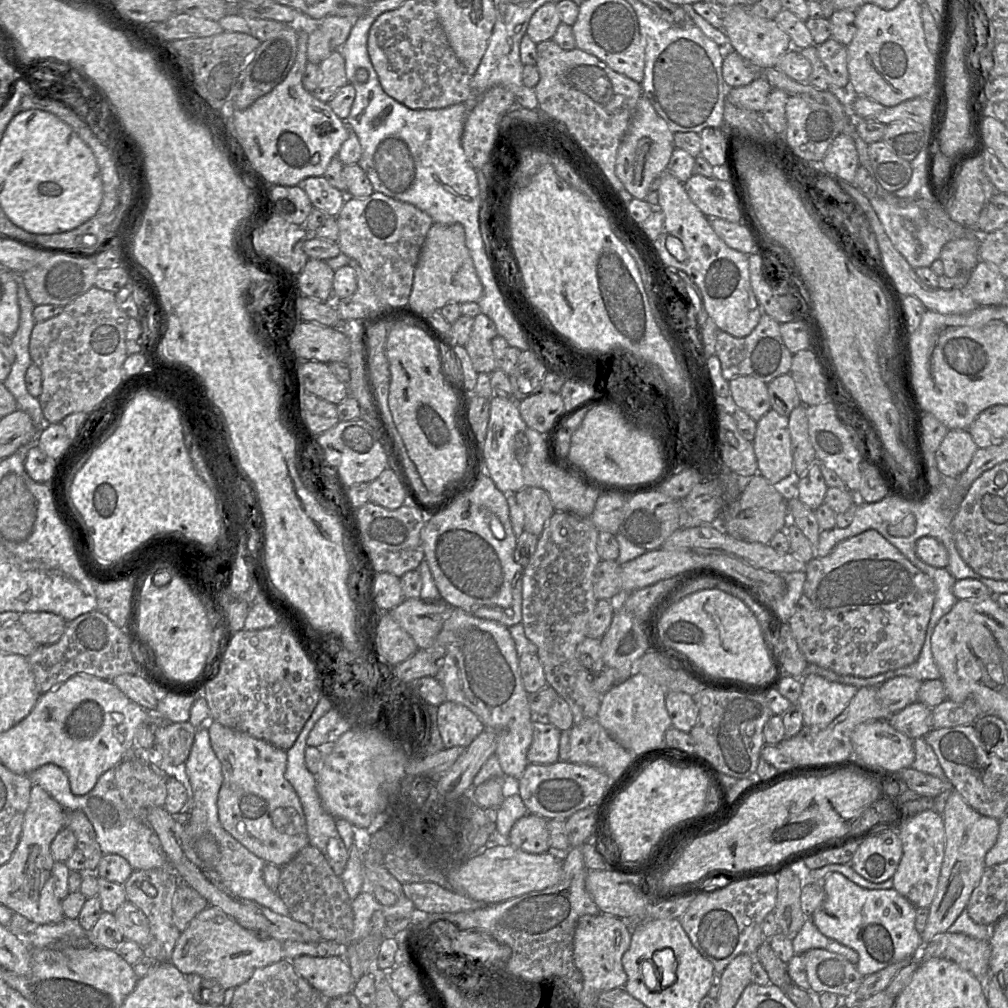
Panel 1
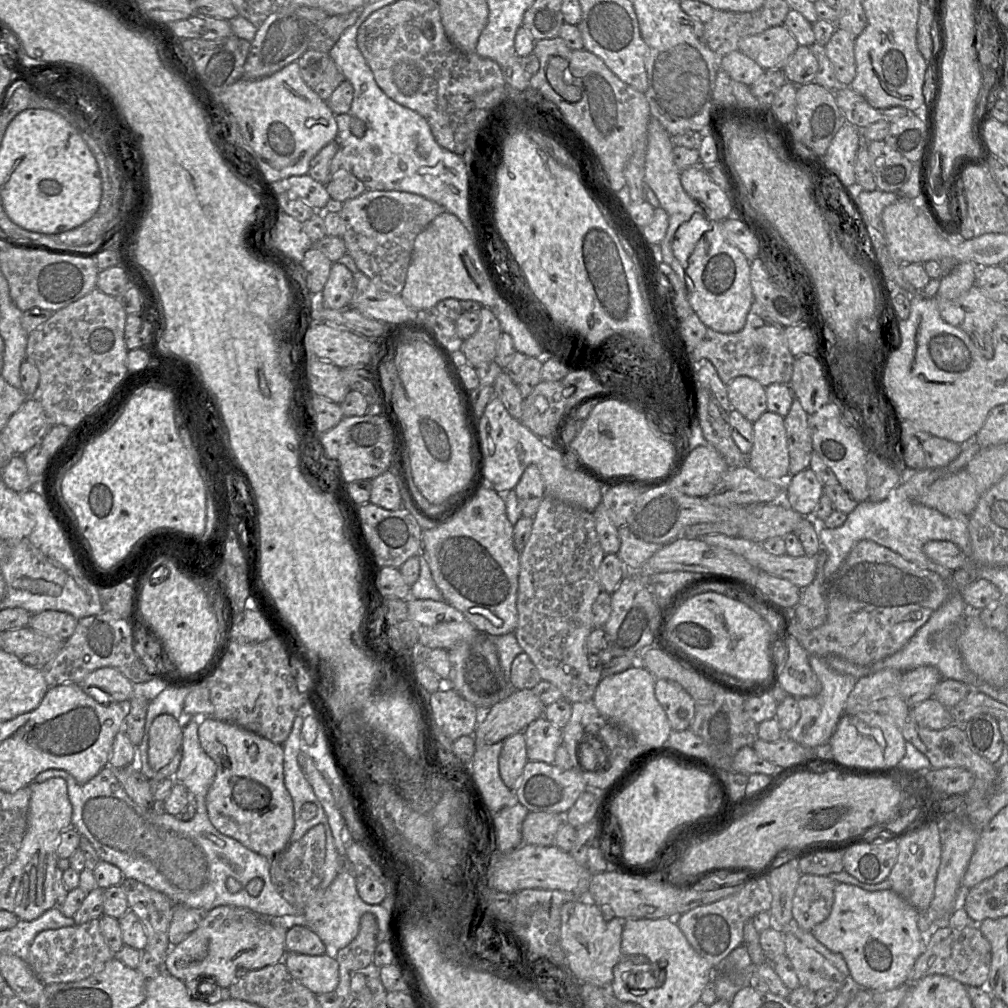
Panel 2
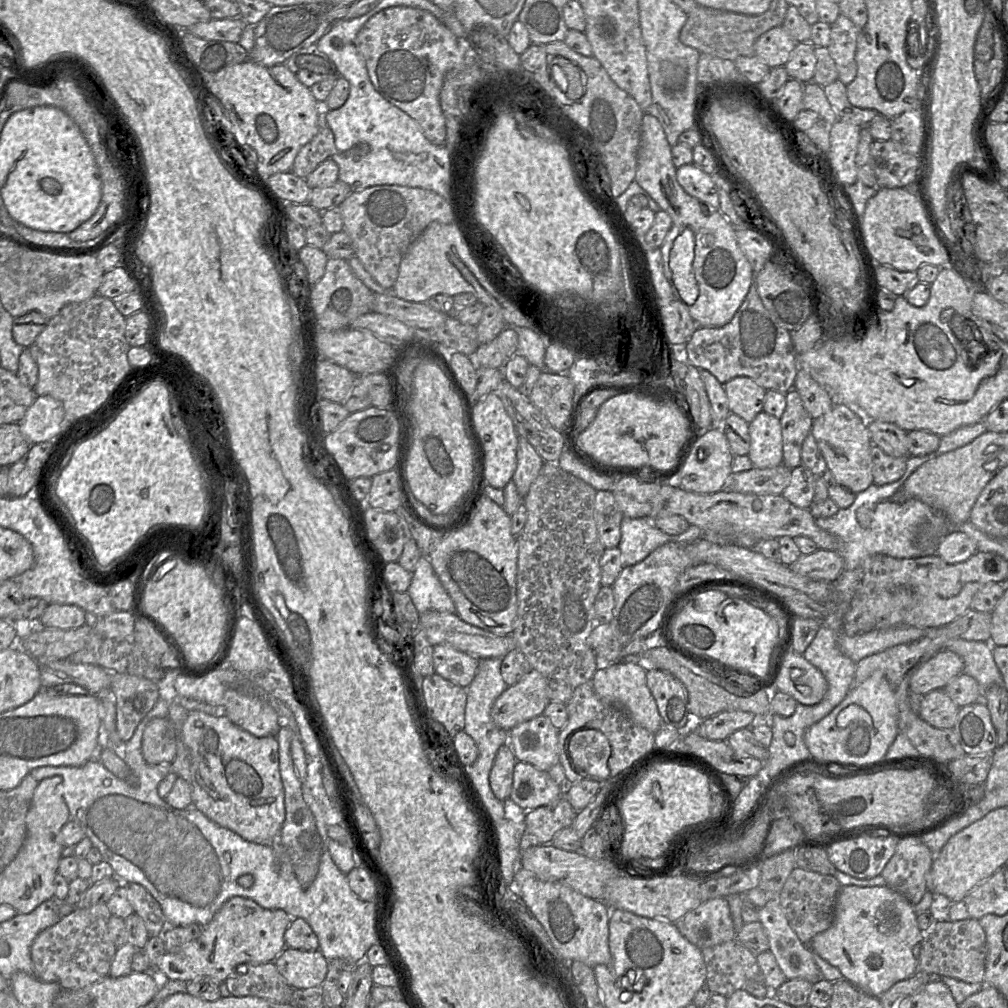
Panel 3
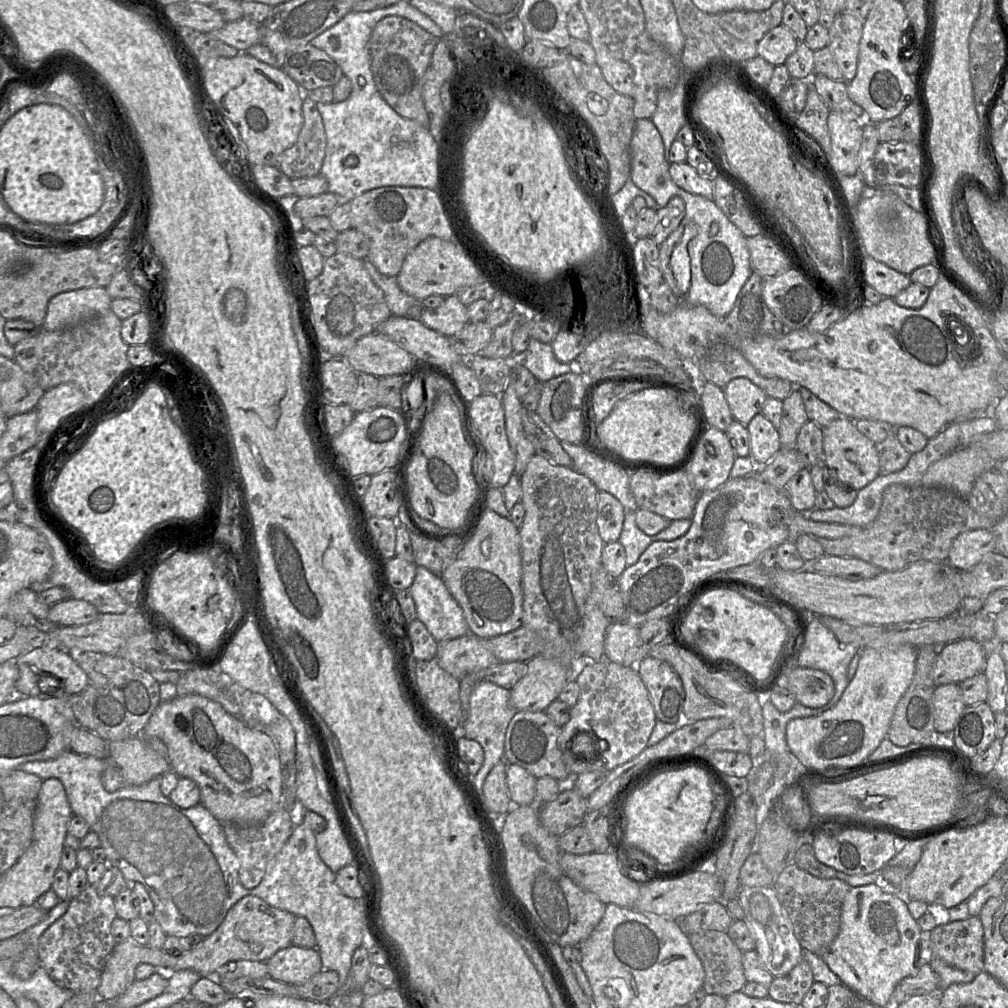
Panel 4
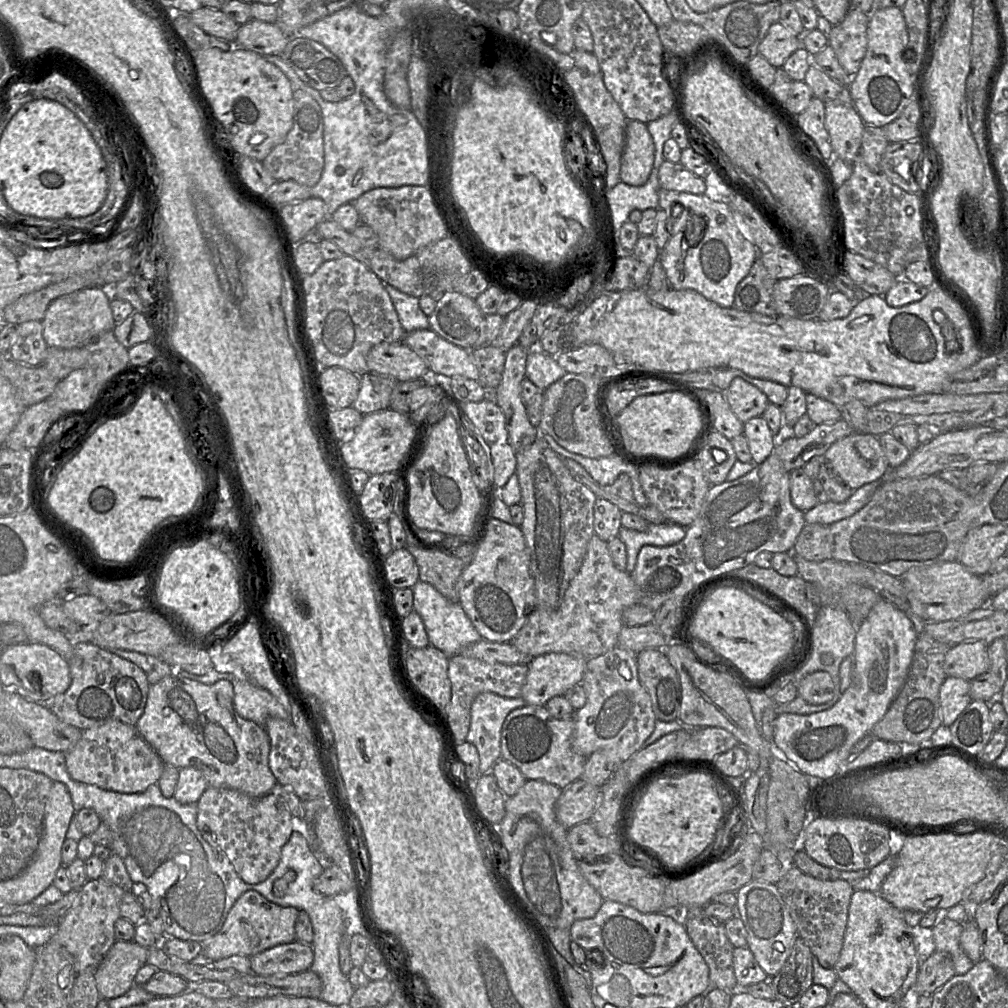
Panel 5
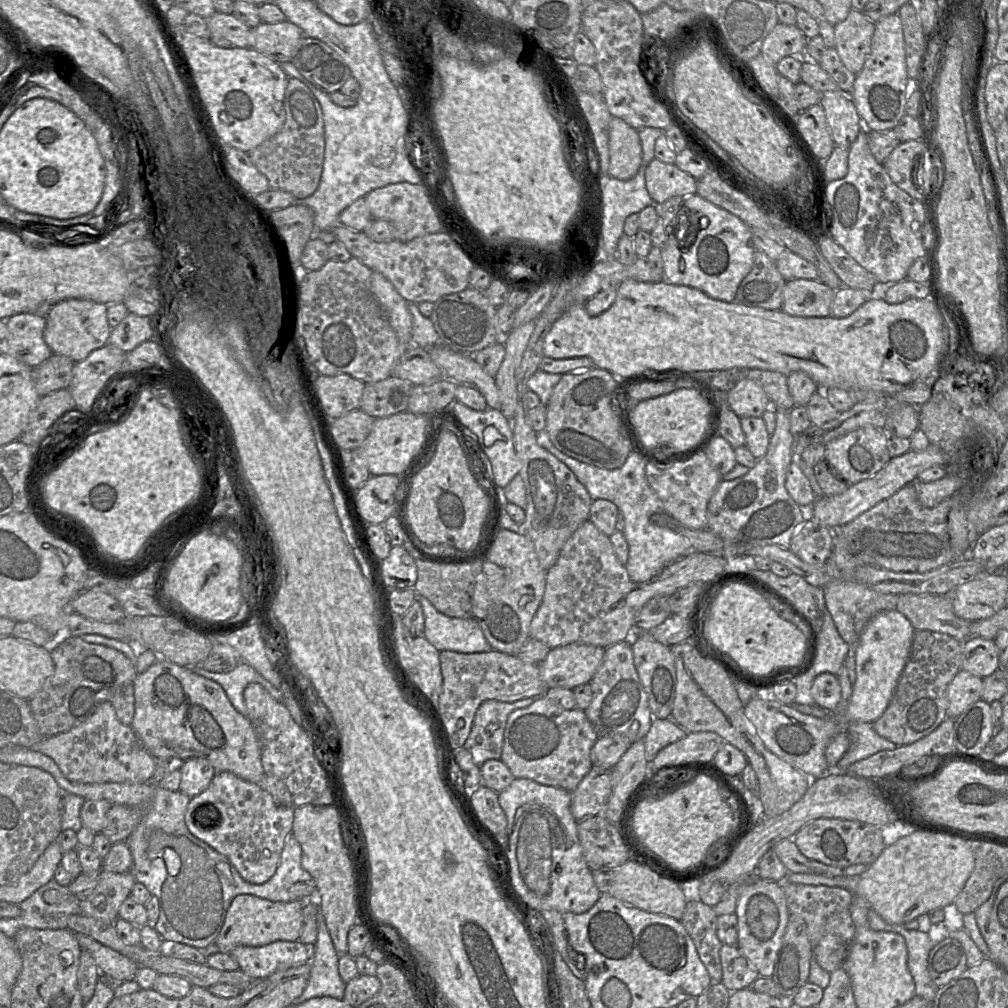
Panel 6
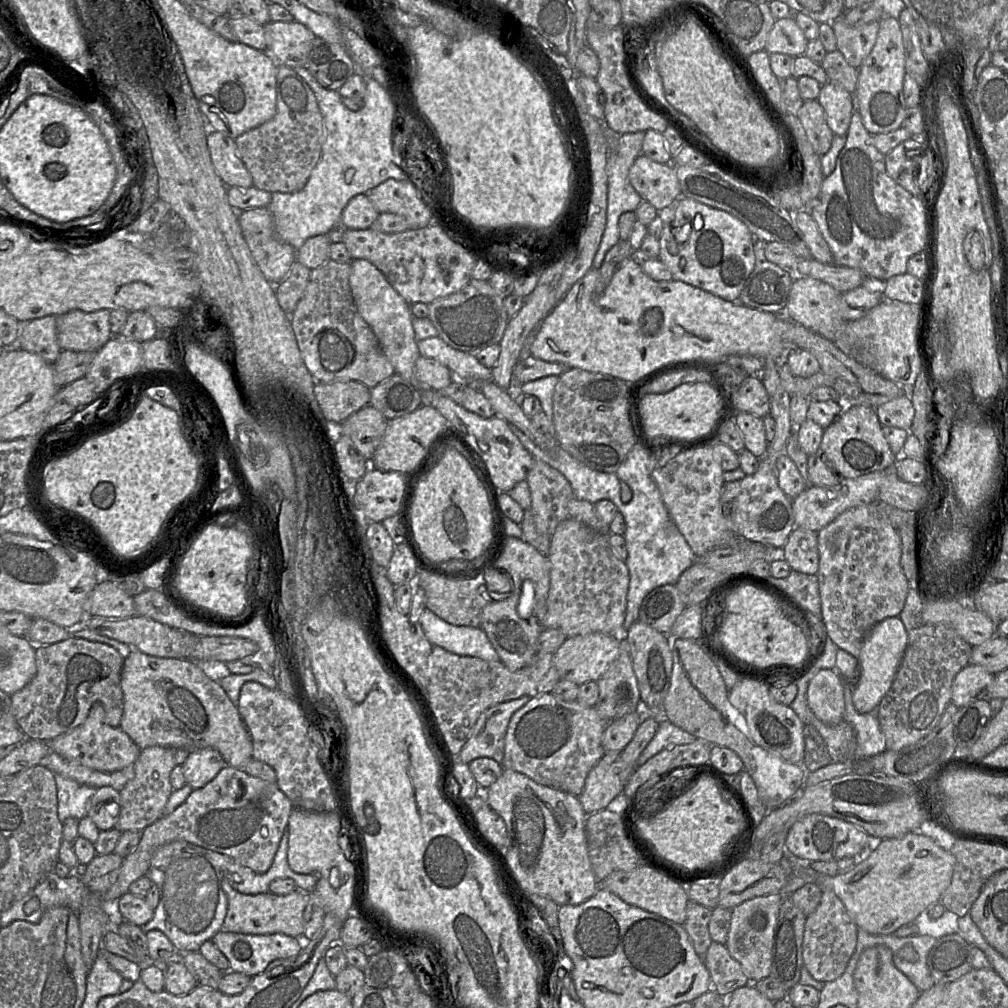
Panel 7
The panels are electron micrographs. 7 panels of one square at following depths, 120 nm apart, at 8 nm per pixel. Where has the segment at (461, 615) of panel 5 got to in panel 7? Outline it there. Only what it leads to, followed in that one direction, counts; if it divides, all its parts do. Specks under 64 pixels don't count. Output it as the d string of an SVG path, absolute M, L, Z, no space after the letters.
M425 608L419 621L425 637L433 646L459 656L498 662L500 657L485 631L480 627L452 625Z

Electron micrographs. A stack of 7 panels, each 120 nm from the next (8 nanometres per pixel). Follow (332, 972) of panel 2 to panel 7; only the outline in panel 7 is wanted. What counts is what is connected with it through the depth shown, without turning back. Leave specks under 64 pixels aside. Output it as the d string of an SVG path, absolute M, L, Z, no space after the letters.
M220 930L213 943L226 956L230 970L253 977L274 960L294 957L301 951L298 941L281 933L254 935Z

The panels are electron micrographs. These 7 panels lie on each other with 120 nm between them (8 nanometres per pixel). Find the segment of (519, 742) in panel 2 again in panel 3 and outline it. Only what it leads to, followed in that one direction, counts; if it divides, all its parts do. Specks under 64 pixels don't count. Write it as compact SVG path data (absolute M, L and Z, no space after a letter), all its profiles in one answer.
M509 742L501 746L496 754L489 776L491 789L501 801L510 798L516 762L516 756Z

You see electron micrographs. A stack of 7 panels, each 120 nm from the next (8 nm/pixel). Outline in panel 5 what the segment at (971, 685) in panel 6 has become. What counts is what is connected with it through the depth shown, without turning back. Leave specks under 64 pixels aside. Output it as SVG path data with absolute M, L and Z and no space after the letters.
M947 677L939 692L941 725L950 727L971 703L970 683L957 677Z

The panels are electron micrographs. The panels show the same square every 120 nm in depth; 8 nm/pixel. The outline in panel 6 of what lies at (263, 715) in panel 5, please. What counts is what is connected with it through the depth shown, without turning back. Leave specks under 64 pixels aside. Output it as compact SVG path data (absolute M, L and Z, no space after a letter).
M240 662L237 667L230 672L211 672L201 667L192 667L192 669L196 674L220 684L233 707L245 717L247 717L247 707L243 693L250 683L262 685L277 701L281 701L282 699L280 690L246 662Z

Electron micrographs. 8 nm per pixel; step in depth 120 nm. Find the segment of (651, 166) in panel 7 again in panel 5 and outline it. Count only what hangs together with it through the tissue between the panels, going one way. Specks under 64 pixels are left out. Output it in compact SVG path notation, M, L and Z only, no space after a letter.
M664 161L658 172L661 189L702 195L705 193L706 184L680 163Z

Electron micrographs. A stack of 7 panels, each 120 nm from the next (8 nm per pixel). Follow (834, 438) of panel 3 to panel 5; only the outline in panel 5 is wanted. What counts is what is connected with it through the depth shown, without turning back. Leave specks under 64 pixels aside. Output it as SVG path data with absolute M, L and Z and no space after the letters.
M856 432L834 442L824 458L852 490L881 479L889 470L879 439L872 434Z

